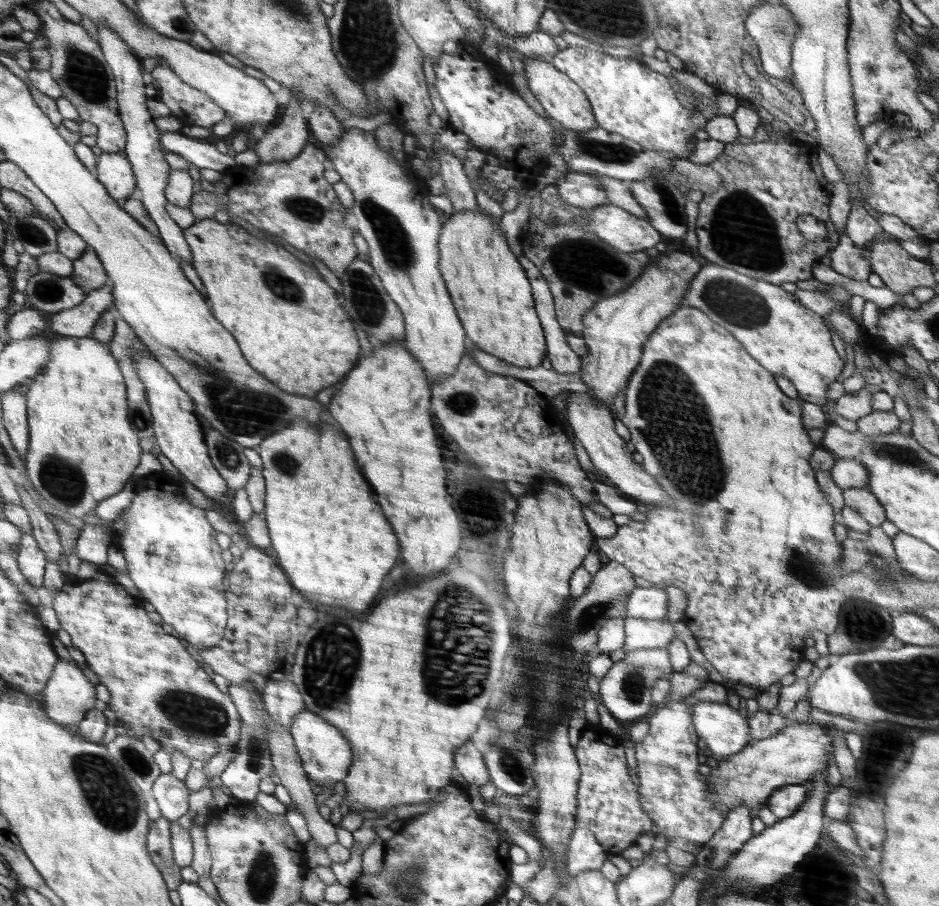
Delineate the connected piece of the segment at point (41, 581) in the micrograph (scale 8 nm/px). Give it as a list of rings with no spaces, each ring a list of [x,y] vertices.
[[[25,533],[23,545],[17,559],[19,560],[22,572],[34,586],[38,588],[45,586],[49,556],[46,556],[46,552],[42,550],[37,537],[33,534]]]

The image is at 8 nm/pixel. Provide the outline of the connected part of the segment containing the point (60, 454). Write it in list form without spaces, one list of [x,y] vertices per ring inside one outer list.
[[[92,335],[57,336],[52,342],[52,363],[29,382],[27,398],[30,405],[31,445],[26,459],[28,474],[41,496],[62,514],[71,514],[76,522],[96,512],[103,500],[125,490],[145,454],[140,436],[134,432],[130,422],[128,384],[112,352],[110,344],[106,345]]]

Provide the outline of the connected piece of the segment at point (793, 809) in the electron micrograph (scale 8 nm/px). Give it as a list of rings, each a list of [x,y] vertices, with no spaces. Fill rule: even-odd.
[[[810,781],[800,784],[790,784],[773,792],[767,800],[767,808],[778,819],[788,819],[800,810],[802,804],[808,800]]]

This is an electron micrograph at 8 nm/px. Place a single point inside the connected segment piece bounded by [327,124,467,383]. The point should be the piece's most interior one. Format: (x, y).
(402, 230)

